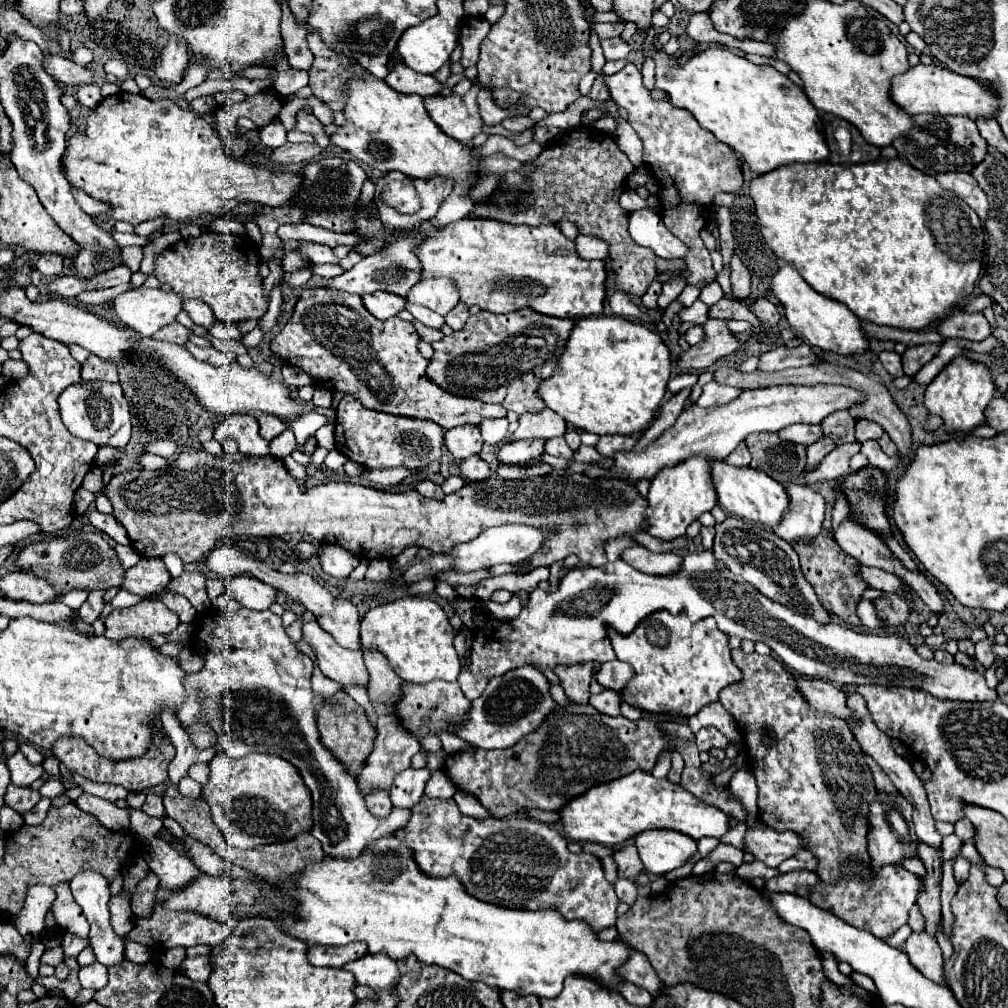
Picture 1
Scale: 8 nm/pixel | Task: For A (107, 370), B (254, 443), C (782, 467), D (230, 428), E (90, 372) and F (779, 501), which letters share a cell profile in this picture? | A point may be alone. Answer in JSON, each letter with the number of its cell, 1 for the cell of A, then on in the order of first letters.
{"A":1,"B":2,"C":3,"D":2,"E":1,"F":4}

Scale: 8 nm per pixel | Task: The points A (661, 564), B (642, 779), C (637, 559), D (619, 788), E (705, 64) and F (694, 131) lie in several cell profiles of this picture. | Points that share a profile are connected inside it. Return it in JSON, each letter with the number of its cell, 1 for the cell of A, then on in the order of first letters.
{"A":1,"B":2,"C":1,"D":2,"E":3,"F":4}

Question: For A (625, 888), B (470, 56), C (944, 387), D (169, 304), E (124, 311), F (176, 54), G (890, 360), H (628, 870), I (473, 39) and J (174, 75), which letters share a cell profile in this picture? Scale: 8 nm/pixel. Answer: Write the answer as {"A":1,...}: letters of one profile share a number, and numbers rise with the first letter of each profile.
{"A":1,"B":2,"C":3,"D":4,"E":4,"F":5,"G":6,"H":7,"I":2,"J":5}

